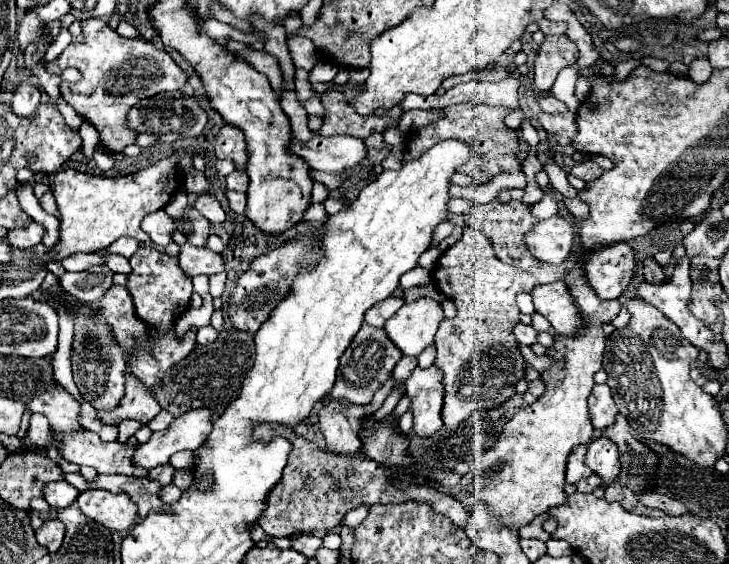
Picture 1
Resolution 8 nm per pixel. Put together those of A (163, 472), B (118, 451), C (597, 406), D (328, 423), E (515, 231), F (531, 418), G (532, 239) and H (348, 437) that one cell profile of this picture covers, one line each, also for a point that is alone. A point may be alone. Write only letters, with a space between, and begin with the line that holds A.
A
B
C
D H
E
F
G

